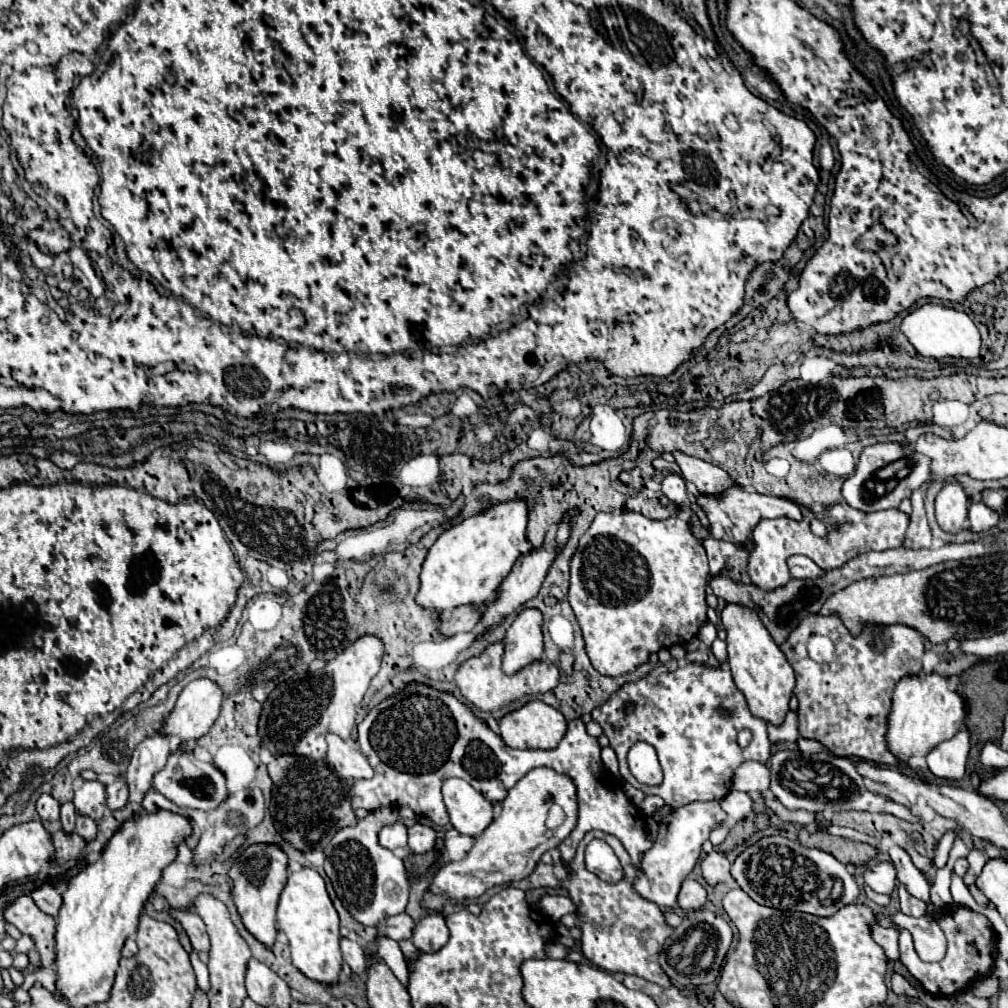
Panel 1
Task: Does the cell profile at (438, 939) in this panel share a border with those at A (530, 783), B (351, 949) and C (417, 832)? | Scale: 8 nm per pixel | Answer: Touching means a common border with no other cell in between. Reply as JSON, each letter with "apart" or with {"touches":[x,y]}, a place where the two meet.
{"A":{"touches":[435,912]},"B":"apart","C":"apart"}

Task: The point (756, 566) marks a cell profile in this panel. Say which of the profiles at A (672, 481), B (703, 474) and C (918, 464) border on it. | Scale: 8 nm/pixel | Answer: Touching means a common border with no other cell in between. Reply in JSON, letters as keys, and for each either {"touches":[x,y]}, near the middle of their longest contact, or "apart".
{"A":"apart","B":"apart","C":{"touches":[868,512]}}

